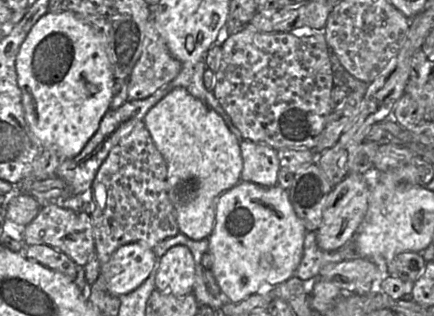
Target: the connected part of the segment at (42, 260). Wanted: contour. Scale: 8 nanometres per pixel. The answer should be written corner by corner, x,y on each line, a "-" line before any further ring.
46,244
26,245
24,254
31,260
61,272
65,276
75,280
77,276
77,264
65,253

